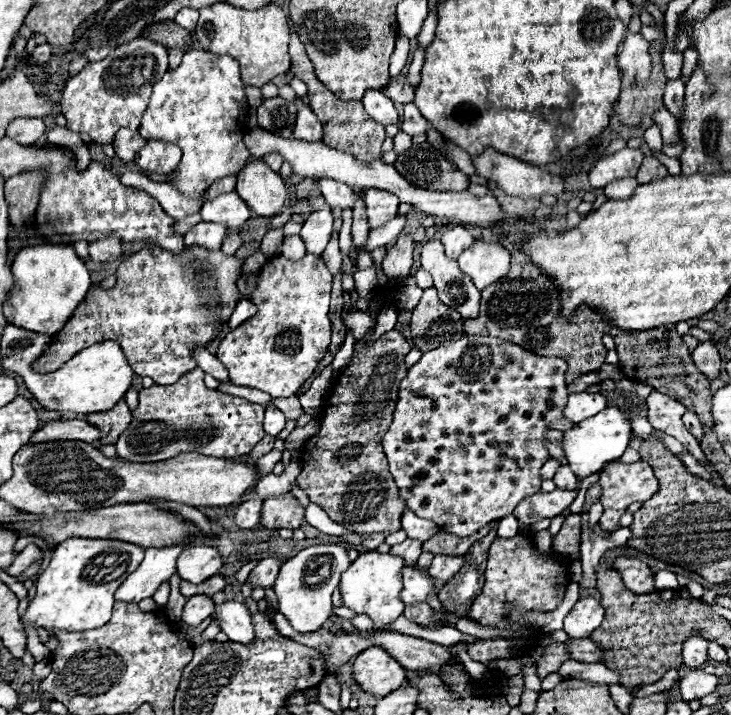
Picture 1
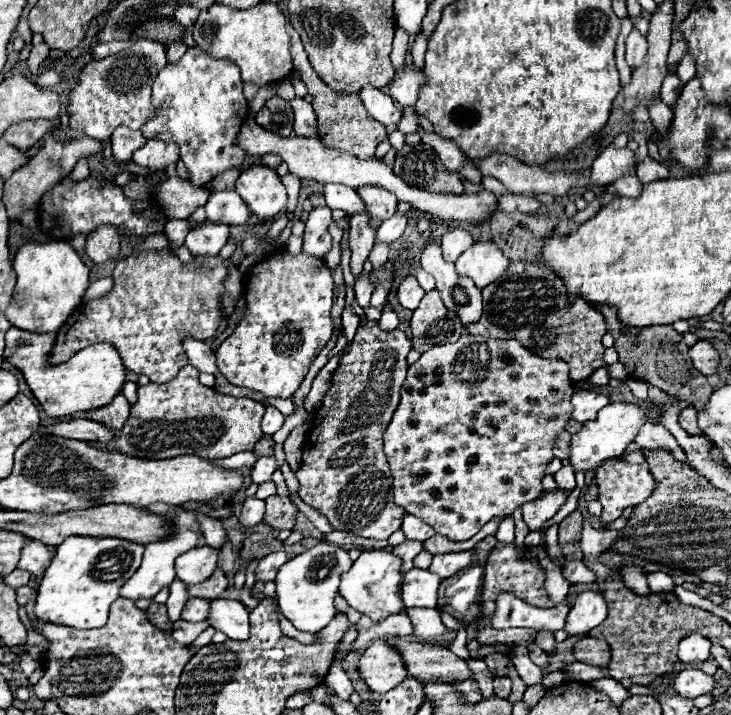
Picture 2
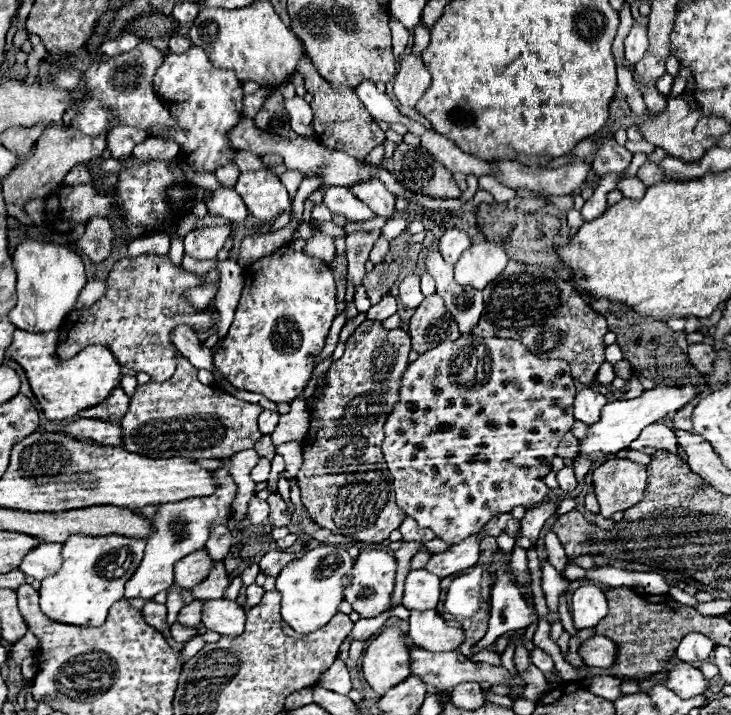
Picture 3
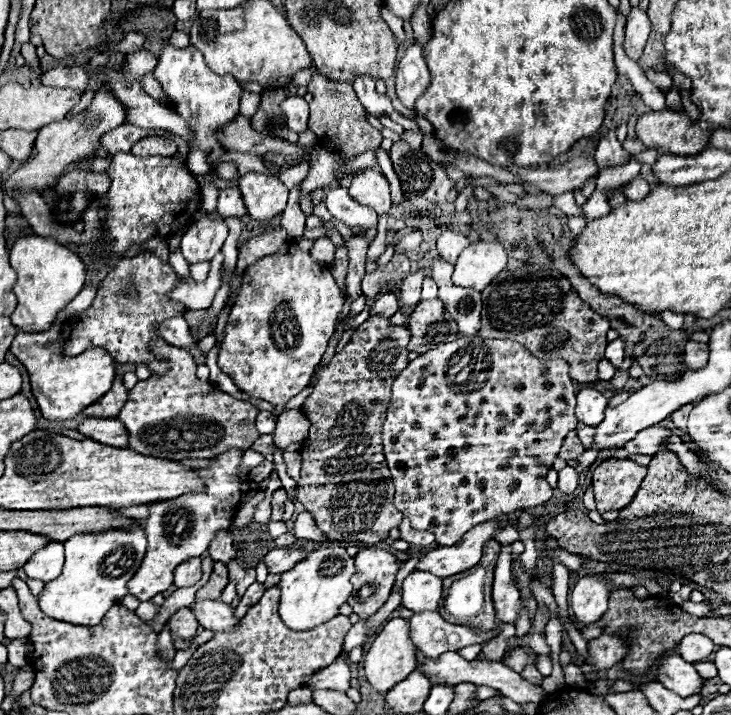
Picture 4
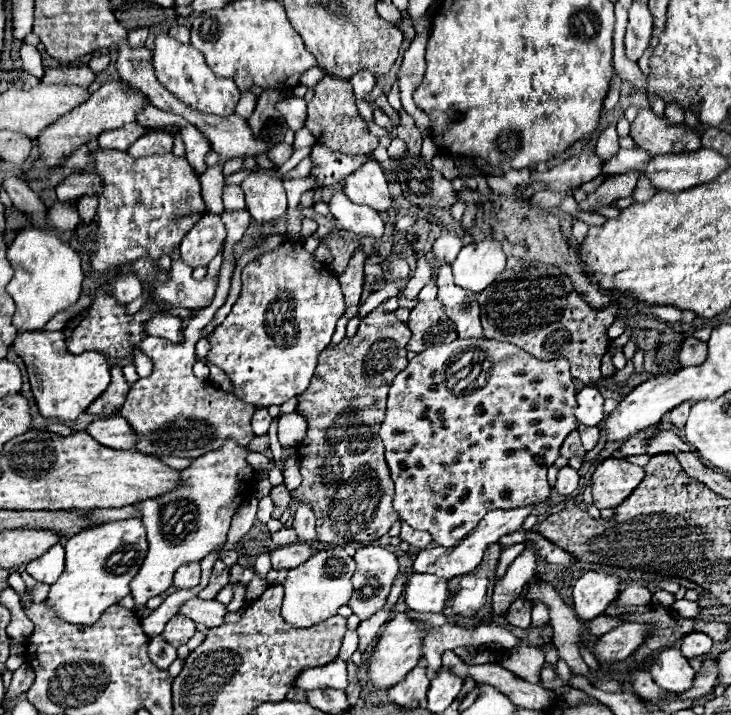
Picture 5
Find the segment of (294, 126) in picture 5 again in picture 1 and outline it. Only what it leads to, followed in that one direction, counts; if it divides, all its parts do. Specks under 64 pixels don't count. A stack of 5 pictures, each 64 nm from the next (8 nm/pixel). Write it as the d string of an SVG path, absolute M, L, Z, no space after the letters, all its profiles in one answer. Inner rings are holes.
M300 98L296 100L298 104L298 120L296 120L296 128L294 128L294 138L304 140L304 142L320 142L324 128L318 122L318 118L314 116L314 112L310 110L310 106L304 106L300 102Z

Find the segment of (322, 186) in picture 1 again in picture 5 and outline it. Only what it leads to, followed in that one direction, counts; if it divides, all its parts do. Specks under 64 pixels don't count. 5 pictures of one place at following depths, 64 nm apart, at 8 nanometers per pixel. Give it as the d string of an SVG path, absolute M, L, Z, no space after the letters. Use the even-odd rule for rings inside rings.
M340 190L336 192L330 202L330 214L336 218L336 224L344 230L350 230L358 236L372 236L376 240L384 234L384 224L376 210L370 210L370 206L354 204L346 194Z

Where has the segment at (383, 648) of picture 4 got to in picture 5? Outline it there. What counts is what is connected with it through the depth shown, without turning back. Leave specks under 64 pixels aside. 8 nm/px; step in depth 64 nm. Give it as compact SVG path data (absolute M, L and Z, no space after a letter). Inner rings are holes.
M406 612L396 614L388 624L384 624L384 630L376 642L376 648L368 656L368 678L378 688L390 688L398 684L406 674L418 664L422 658L422 636L424 632L406 616Z

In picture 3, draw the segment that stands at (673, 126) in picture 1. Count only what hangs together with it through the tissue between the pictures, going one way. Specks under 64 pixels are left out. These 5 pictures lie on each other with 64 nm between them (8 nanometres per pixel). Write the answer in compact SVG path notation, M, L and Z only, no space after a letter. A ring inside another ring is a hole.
M642 88L642 94L644 94L644 102L650 114L660 114L662 110L666 110L666 98L658 94L656 88Z

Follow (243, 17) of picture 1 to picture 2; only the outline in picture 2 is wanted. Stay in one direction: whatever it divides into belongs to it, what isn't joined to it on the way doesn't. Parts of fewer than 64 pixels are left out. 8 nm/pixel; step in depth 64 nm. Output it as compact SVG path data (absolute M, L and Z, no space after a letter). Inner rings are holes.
M212 4L200 10L192 36L204 52L214 58L230 58L242 70L242 80L258 86L278 82L292 72L290 36L286 32L286 18L276 4L258 4L248 10L236 10L224 4Z

